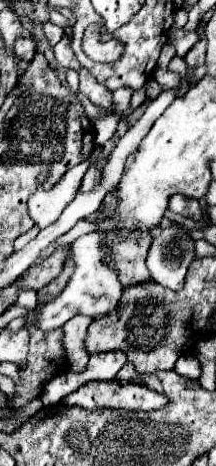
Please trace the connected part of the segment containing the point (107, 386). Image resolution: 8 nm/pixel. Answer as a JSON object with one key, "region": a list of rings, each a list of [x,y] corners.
{"region":[[[114,378],[114,380],[96,380],[96,382],[88,382],[88,384],[80,386],[76,392],[64,396],[62,404],[68,404],[68,406],[78,404],[90,412],[96,412],[96,410],[158,410],[166,404],[166,398],[146,386],[140,386],[140,384],[122,386]]]}

